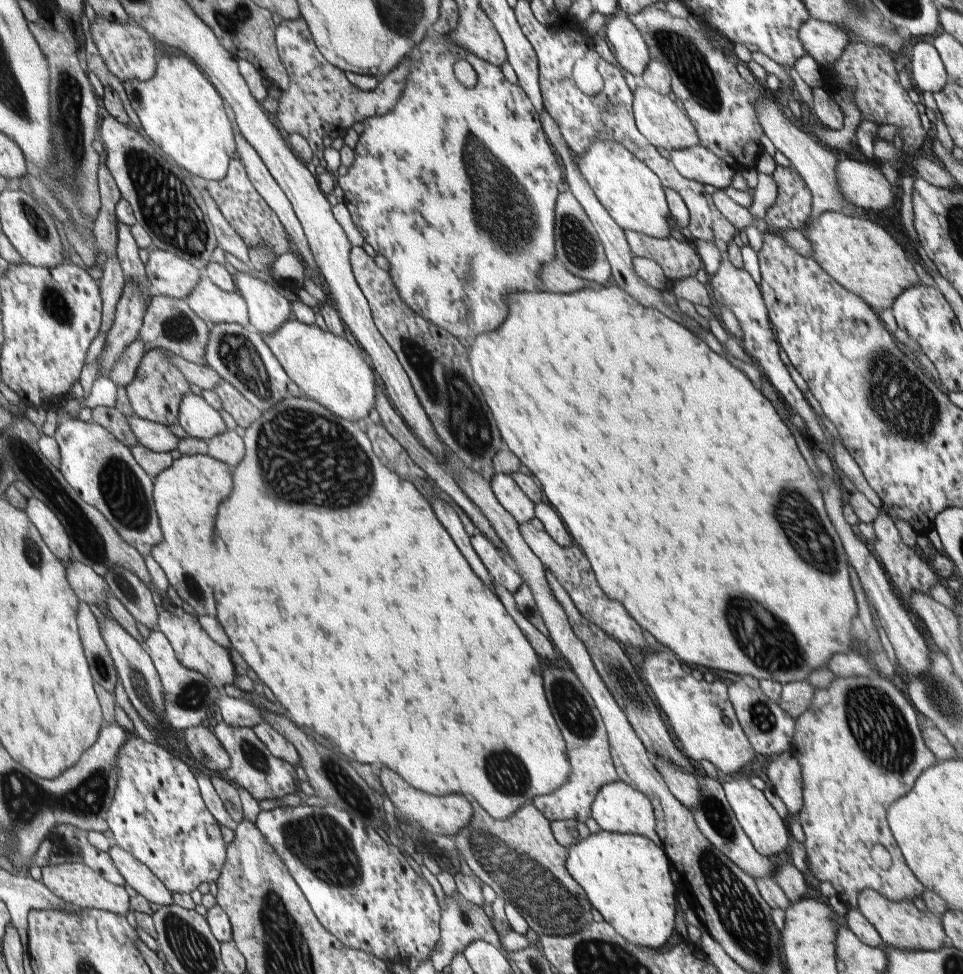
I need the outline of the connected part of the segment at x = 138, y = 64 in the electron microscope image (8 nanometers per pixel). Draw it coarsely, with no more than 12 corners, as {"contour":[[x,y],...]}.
{"contour":[[96,15],[92,36],[120,81],[150,80],[158,59],[142,28]]}

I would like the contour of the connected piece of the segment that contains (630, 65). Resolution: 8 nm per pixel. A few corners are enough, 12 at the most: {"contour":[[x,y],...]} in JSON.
{"contour":[[626,14],[609,16],[606,43],[620,66],[640,80],[648,43]]}

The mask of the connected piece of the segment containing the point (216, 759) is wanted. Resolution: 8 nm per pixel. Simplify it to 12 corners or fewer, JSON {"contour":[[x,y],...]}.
{"contour":[[203,725],[184,730],[196,762],[216,772],[231,767],[230,755]]}

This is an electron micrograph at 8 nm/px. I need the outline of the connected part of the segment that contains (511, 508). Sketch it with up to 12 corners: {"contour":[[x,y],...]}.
{"contour":[[506,473],[489,482],[498,502],[520,525],[535,504]]}

